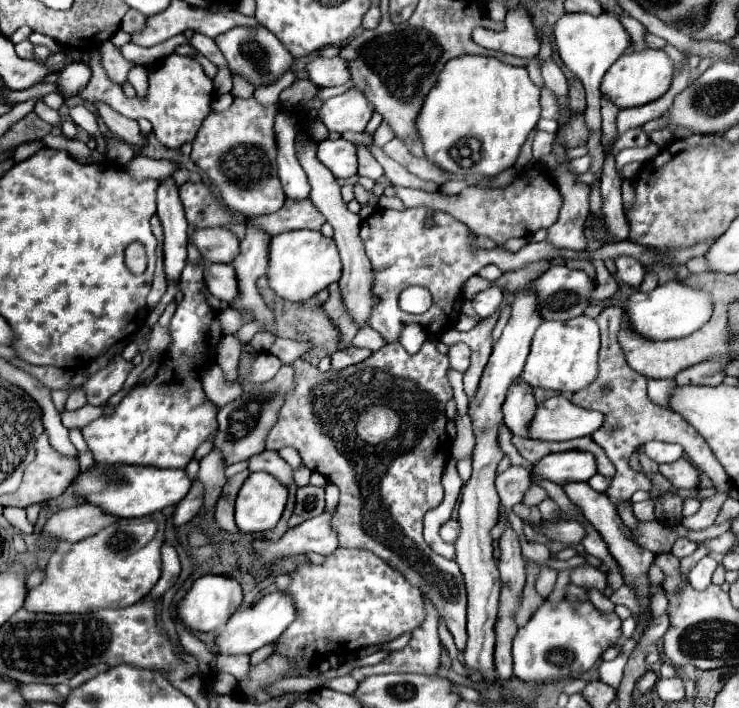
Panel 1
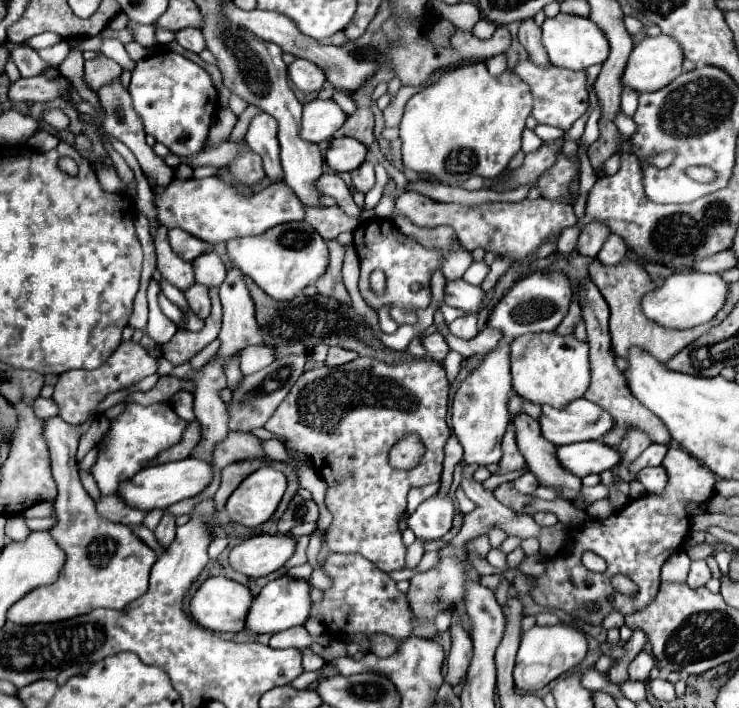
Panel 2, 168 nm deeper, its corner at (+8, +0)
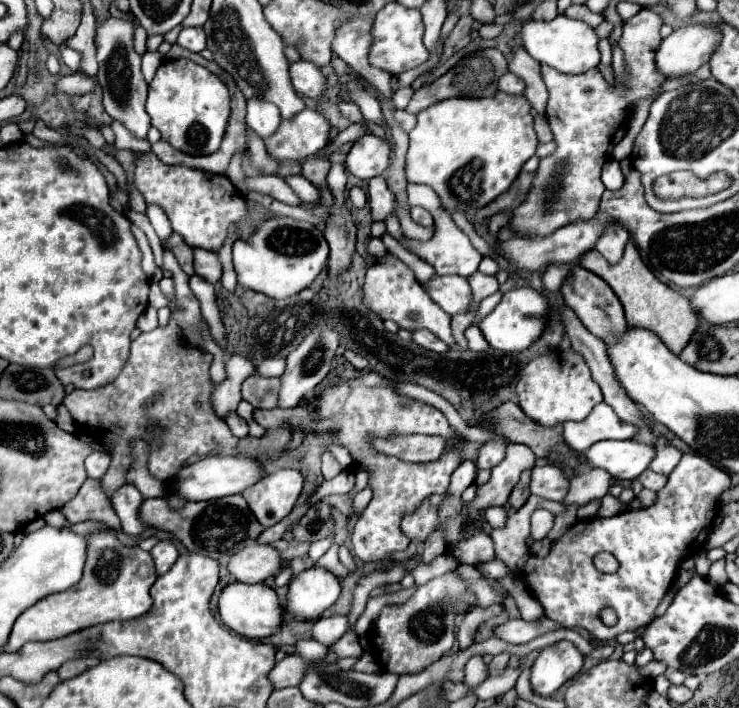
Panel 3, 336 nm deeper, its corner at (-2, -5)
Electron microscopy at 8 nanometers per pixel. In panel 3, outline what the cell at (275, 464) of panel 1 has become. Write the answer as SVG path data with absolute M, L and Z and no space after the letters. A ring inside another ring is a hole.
M146 206L146 216L150 218L162 246L164 246L164 268L172 270L172 280L174 280L174 302L168 302L157 283L151 283L148 303L149 306L159 309L168 307L171 310L170 322L166 328L156 328L148 334L140 334L132 342L130 358L118 378L106 386L100 386L96 390L80 390L74 388L70 394L64 398L64 406L68 408L70 416L80 428L88 430L102 430L100 438L112 440L114 454L108 472L102 476L102 486L106 494L110 496L116 488L126 484L124 474L130 466L130 456L128 456L128 442L132 438L150 438L148 424L156 422L164 428L160 442L150 442L150 458L148 458L148 470L154 478L158 480L170 480L182 466L184 462L194 456L234 456L240 438L232 436L230 428L226 422L222 422L210 408L210 392L212 392L212 382L208 368L212 364L212 354L208 354L202 344L200 344L200 332L198 332L198 322L200 322L200 306L192 290L188 288L188 274L178 266L178 260L170 250L166 250L166 238L172 234L170 220L166 218L164 210L160 206ZM160 392L160 400L144 410L144 402Z

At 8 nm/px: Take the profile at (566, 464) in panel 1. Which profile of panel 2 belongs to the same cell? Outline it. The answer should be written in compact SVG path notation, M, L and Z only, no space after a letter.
M580 441L558 447L558 459L570 473L586 477L620 465L622 455L618 449L602 441Z

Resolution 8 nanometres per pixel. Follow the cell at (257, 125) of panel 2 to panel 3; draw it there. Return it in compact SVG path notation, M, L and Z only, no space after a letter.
M252 98L248 102L248 116L246 116L246 124L256 130L256 134L260 138L270 138L270 134L274 134L274 130L278 130L282 118L280 118L280 110L270 104L264 102L260 98Z

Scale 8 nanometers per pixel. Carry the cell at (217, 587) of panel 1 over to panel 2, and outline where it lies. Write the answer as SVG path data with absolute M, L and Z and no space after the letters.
M210 577L200 585L196 595L192 597L190 613L192 613L194 621L198 621L202 627L208 627L210 631L238 633L246 625L246 615L252 605L252 599L254 599L254 595L246 585L230 581L226 577Z

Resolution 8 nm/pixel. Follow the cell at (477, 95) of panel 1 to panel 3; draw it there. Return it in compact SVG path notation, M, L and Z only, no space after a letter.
M502 92L486 98L448 98L436 102L434 106L428 106L426 110L420 110L418 122L410 132L410 148L406 154L406 180L434 188L434 192L442 200L442 206L448 212L462 210L468 214L484 208L488 202L510 188L524 162L536 154L538 138L532 126L534 118L530 110L532 106L524 96L518 98Z

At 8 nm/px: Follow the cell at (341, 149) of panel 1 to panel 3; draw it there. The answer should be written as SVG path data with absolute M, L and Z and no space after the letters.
M362 136L354 142L352 150L346 156L346 170L362 180L370 180L374 176L380 176L388 166L388 154L390 144L380 140L378 136Z

